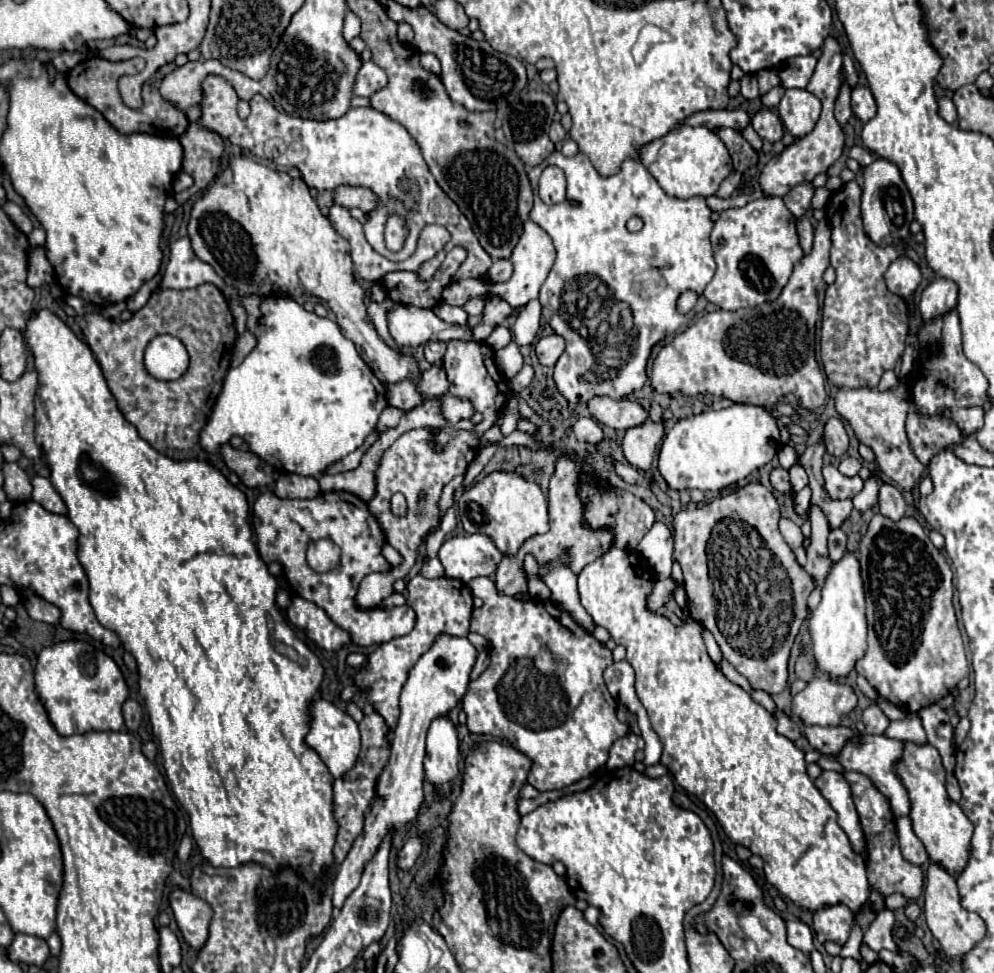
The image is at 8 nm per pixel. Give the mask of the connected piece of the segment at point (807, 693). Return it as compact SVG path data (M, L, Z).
M827 674L815 676L807 688L793 698L793 714L797 714L803 724L817 726L839 726L855 706L855 690Z

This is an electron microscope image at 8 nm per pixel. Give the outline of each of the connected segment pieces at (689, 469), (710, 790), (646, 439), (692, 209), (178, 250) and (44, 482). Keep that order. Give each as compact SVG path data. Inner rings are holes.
M733 404L723 410L709 410L679 420L659 450L659 472L671 490L721 490L773 460L781 446L779 420L761 406Z
M611 548L607 550L607 554L603 554L603 558L597 558L595 562L587 564L581 572L579 572L579 598L581 598L581 604L583 608L593 616L595 624L597 626L603 626L605 630L609 630L611 638L617 642L617 644L623 644L627 646L627 662L635 668L635 688L637 688L637 696L641 700L641 704L645 706L647 714L649 714L649 720L651 720L651 726L653 730L659 734L661 742L663 742L663 760L661 764L669 770L669 774L673 776L673 780L685 788L689 794L697 796L719 820L719 824L723 826L725 834L735 842L735 844L743 844L745 848L749 848L753 854L761 856L765 860L765 878L769 884L773 884L785 898L789 898L797 908L805 908L805 910L821 910L825 906L835 906L835 904L845 904L855 916L859 916L863 912L863 906L865 902L869 900L869 880L867 880L867 868L865 868L865 862L859 858L859 854L855 854L847 834L839 828L837 824L837 814L835 810L831 810L829 802L819 794L817 786L813 784L813 780L809 778L807 774L807 762L805 762L805 752L799 750L791 740L787 740L785 736L777 734L775 732L775 718L771 712L767 712L761 704L753 702L751 696L731 684L717 668L715 664L711 662L707 650L705 650L705 644L703 644L703 636L701 636L701 626L695 624L695 622L687 622L685 626L677 628L673 626L667 618L659 616L659 614L653 614L651 610L647 610L645 606L645 598L647 594L651 592L651 586L653 586L653 580L655 576L651 574L651 570L643 564L641 556L631 552L631 550L619 550L619 548Z
M647 422L647 426L637 426L627 430L621 448L631 466L647 470L653 462L661 438L663 438L663 426L659 422Z
M553 152L545 162L529 172L529 180L535 188L531 220L553 238L557 250L557 260L539 296L543 318L557 334L567 340L567 350L555 364L555 384L571 404L587 404L595 396L607 396L611 400L629 396L647 382L645 366L651 356L651 348L665 336L675 334L679 326L687 324L707 306L703 290L715 272L715 258L709 240L713 230L711 208L707 206L705 198L679 200L667 196L655 178L647 172L647 168L631 158L623 162L619 174L601 178L585 154L567 158L561 152ZM551 164L559 166L567 176L567 200L547 206L537 196L537 180L541 170ZM631 216L639 216L645 224L637 234L631 234L625 228ZM687 290L697 292L699 300L695 308L689 310L689 314L679 314L677 300Z
M187 236L179 238L177 242L171 244L171 258L169 258L169 266L165 270L161 288L165 286L165 288L175 288L175 290L185 290L185 288L201 286L203 282L219 286L223 294L237 296L235 290L223 286L223 280L211 270L211 266L195 258L189 238Z
M43 476L33 478L33 500L39 502L47 512L67 516L65 502L57 494L57 490L51 486L51 482L47 478L43 478Z

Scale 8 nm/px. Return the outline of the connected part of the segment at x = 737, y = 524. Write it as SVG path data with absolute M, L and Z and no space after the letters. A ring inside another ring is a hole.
M749 484L709 504L687 508L673 520L675 560L683 570L691 618L715 636L723 658L729 660L753 688L761 688L767 694L779 694L787 686L789 650L807 618L807 598L813 590L811 576L795 562L793 550L783 540L777 522L779 504L761 484Z

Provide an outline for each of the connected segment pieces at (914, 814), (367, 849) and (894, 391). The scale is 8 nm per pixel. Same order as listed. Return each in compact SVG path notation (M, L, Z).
M905 742L903 762L899 762L895 766L895 770L903 778L903 784L907 786L907 792L911 798L911 814L909 816L913 820L913 830L915 830L917 838L923 842L931 862L939 864L949 874L959 876L969 862L973 824L963 814L959 804L947 796L945 768L941 766L941 756L939 756L937 748L933 748L931 744L915 746L911 742Z
M439 636L435 644L425 652L413 670L409 672L409 678L401 692L401 716L393 732L391 742L391 758L387 766L383 768L383 774L377 780L377 796L371 804L371 810L365 814L365 826L363 832L355 838L347 858L341 862L335 880L331 884L333 892L333 906L339 910L345 902L345 898L359 886L361 874L379 850L383 838L399 828L403 828L407 822L411 822L425 796L423 796L423 760L425 760L425 738L427 730L433 720L447 718L453 708L463 700L463 696L469 690L471 682L471 670L477 662L477 650L467 638L451 638L451 636Z
M897 384L887 392L871 390L871 388L839 388L835 396L835 410L851 424L857 438L873 448L877 456L877 464L881 472L899 484L903 490L911 490L917 480L921 478L925 466L911 454L907 434L905 434L905 420L909 414L911 402L907 394L907 386Z

